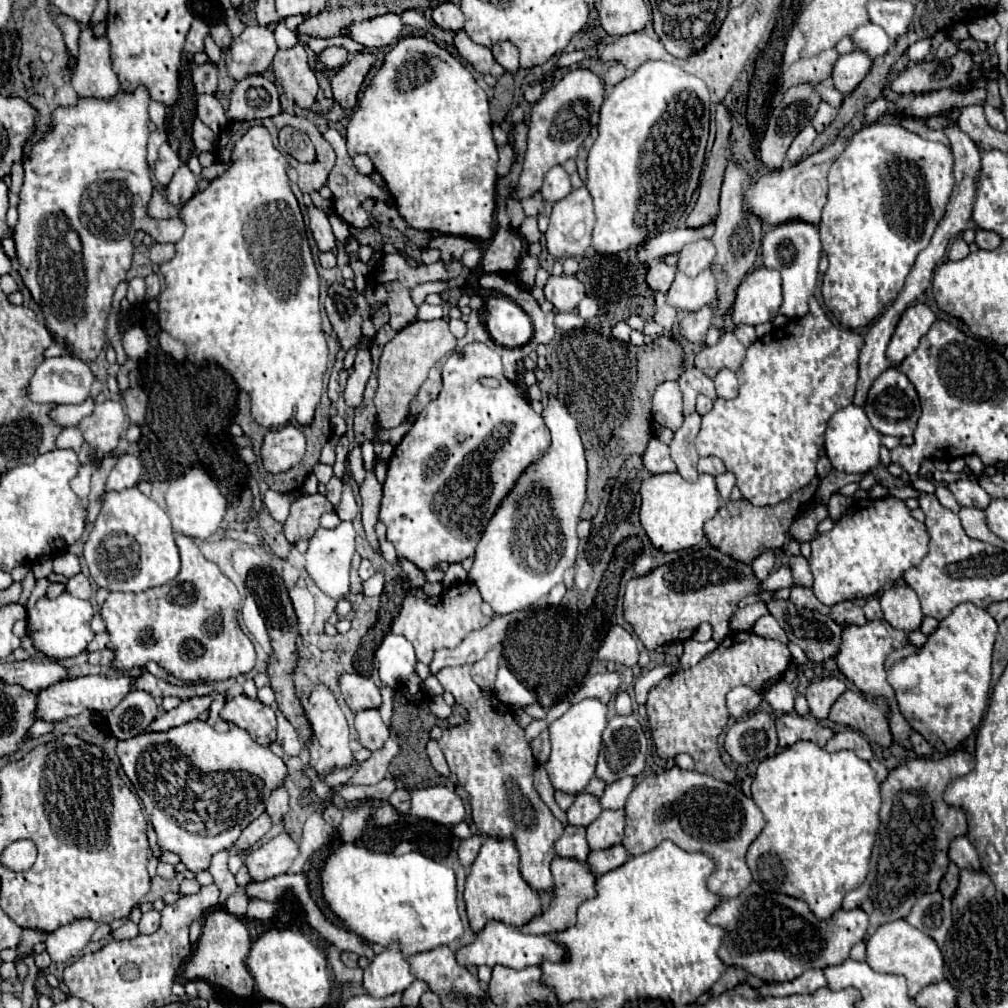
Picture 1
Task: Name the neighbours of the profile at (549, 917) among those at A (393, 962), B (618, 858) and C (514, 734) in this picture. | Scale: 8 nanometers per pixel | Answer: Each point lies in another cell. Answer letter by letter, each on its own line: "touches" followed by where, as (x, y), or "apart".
A: apart
B: touches (589, 870)
C: touches (552, 875)

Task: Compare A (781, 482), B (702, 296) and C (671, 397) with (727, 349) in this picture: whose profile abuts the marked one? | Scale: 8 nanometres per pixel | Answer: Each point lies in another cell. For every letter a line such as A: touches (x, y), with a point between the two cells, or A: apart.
A: touches (744, 358)
B: apart
C: apart

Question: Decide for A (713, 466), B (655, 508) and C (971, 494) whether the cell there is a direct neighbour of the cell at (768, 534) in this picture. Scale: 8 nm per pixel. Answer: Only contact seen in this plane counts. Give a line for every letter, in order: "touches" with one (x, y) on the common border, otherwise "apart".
A: apart
B: touches (708, 519)
C: apart

